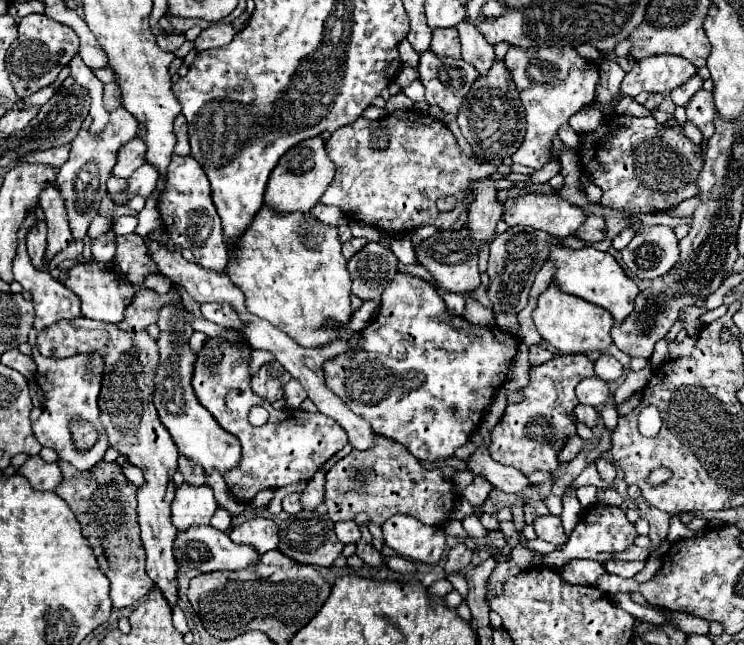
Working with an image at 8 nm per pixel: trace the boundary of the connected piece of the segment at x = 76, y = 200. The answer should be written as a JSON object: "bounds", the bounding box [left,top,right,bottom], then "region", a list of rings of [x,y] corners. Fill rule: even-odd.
{"bounds":[57,107,139,239],"region":[[[119,107],[109,115],[109,123],[99,135],[89,133],[89,129],[81,129],[79,135],[73,139],[69,159],[57,173],[57,187],[67,203],[69,225],[75,239],[85,237],[91,219],[99,213],[101,199],[107,195],[107,179],[117,161],[117,151],[121,145],[125,145],[129,139],[135,137],[137,125],[139,125],[137,119]]]}

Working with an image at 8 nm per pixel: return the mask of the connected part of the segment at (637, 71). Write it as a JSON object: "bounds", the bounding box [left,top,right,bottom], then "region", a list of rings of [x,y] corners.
{"bounds":[593,55,697,113],"region":[[[655,55],[641,59],[633,65],[633,69],[625,75],[619,93],[613,97],[611,103],[593,103],[595,109],[607,113],[615,109],[621,97],[635,97],[641,91],[647,93],[669,93],[675,87],[687,83],[697,73],[693,63],[687,63],[683,57],[675,55]]]}

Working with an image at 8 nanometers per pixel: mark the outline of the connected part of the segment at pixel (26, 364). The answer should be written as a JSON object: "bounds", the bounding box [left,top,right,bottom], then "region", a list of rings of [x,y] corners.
{"bounds":[1,349,35,379],"region":[[[11,349],[11,351],[5,351],[1,355],[1,363],[19,371],[25,379],[33,379],[35,377],[35,361],[23,353],[19,353],[17,349]]]}

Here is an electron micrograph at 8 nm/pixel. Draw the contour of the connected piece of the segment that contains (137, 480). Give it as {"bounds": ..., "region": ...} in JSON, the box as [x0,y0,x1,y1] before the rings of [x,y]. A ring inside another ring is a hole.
{"bounds":[121,463,143,485],"region":[[[127,463],[127,465],[121,465],[121,471],[123,471],[123,475],[125,475],[131,483],[135,483],[135,485],[141,485],[141,483],[143,483],[143,473],[139,471],[139,467]]]}

